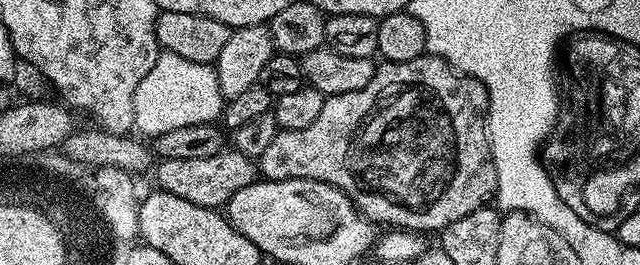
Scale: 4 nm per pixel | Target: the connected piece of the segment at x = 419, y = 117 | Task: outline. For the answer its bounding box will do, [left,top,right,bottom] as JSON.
[256,55,496,234]

